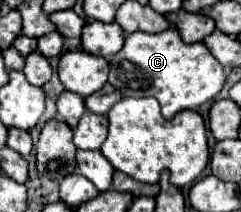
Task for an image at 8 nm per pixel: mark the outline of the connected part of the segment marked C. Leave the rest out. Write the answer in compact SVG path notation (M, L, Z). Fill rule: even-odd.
M173 27L155 35L147 35L147 33L127 35L123 49L111 57L109 67L111 67L109 83L115 89L119 89L123 97L155 97L161 105L161 113L165 119L171 119L175 113L183 109L197 109L205 101L213 99L225 83L225 69L207 51L205 43L183 43Z

